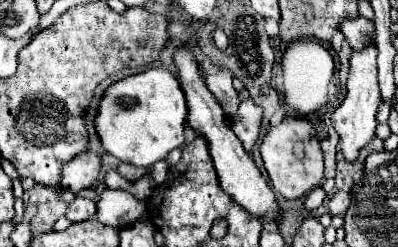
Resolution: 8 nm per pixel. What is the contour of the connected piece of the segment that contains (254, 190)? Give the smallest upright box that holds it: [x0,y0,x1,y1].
[175,49,279,221]

